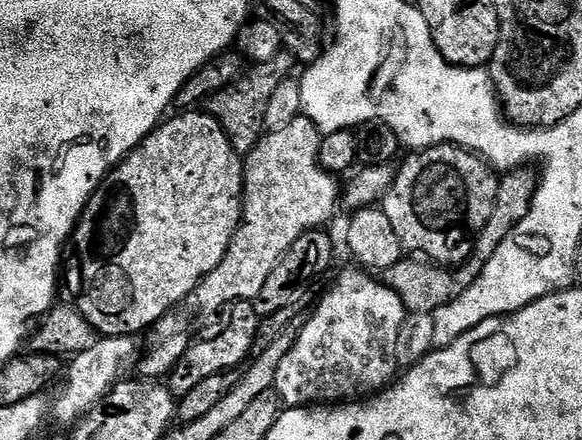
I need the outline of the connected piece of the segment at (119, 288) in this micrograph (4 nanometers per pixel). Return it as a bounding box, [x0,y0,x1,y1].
[68,111,245,337]

